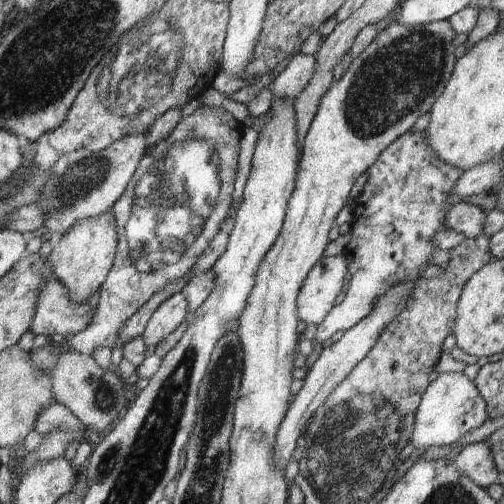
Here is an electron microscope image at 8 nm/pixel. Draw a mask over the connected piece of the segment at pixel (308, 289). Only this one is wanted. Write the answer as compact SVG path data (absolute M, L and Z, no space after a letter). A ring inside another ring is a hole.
M345 256L319 258L301 284L295 300L297 320L302 327L314 328L333 308L347 273Z

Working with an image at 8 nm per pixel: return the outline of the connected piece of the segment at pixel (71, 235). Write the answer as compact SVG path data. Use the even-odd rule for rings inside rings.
M105 212L99 218L75 222L67 234L54 239L53 250L49 262L53 266L54 275L69 290L71 302L86 304L86 300L95 292L100 293L109 270L113 268L118 254L118 230L113 212Z

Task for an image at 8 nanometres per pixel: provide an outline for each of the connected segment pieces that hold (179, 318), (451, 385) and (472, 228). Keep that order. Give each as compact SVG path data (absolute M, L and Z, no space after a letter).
M183 293L173 294L167 298L157 310L144 333L147 346L155 347L161 340L167 338L171 332L177 330L187 319L187 298Z
M463 373L439 374L435 380L429 382L421 396L410 441L413 449L424 451L430 446L450 445L459 441L467 432L479 428L486 419L485 406L479 392Z
M459 202L447 210L443 226L455 231L459 237L475 239L483 235L484 211L467 202Z

